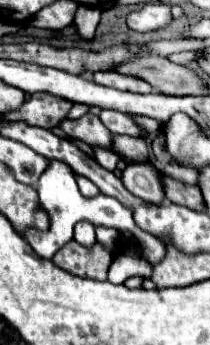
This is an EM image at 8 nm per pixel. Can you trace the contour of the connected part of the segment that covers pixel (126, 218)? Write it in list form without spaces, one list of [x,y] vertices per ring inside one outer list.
[[[52,161],[50,167],[42,173],[40,177],[40,189],[38,189],[38,203],[40,207],[44,207],[44,211],[48,211],[48,219],[50,219],[50,225],[46,231],[38,231],[36,227],[30,227],[30,229],[24,229],[22,231],[22,237],[28,241],[28,245],[36,251],[36,255],[40,255],[42,259],[52,259],[52,255],[62,247],[66,245],[70,239],[72,239],[72,231],[74,231],[74,225],[82,219],[90,221],[92,225],[102,225],[102,227],[112,227],[116,231],[129,231],[138,240],[143,257],[151,264],[154,264],[166,255],[165,247],[161,242],[153,235],[141,230],[134,223],[134,217],[132,217],[132,209],[122,205],[118,199],[114,197],[108,197],[108,195],[96,195],[92,199],[86,199],[82,197],[78,185],[76,185],[76,179],[74,179],[74,173],[72,169],[62,163],[62,161]]]

